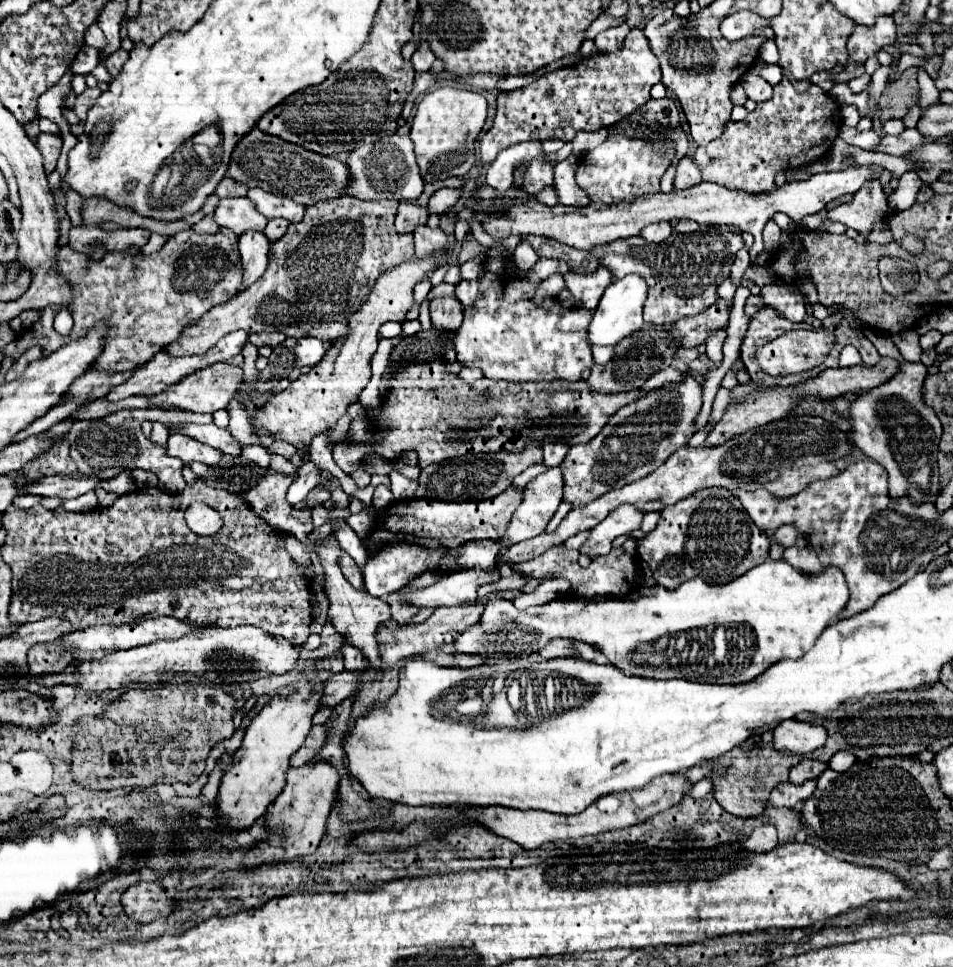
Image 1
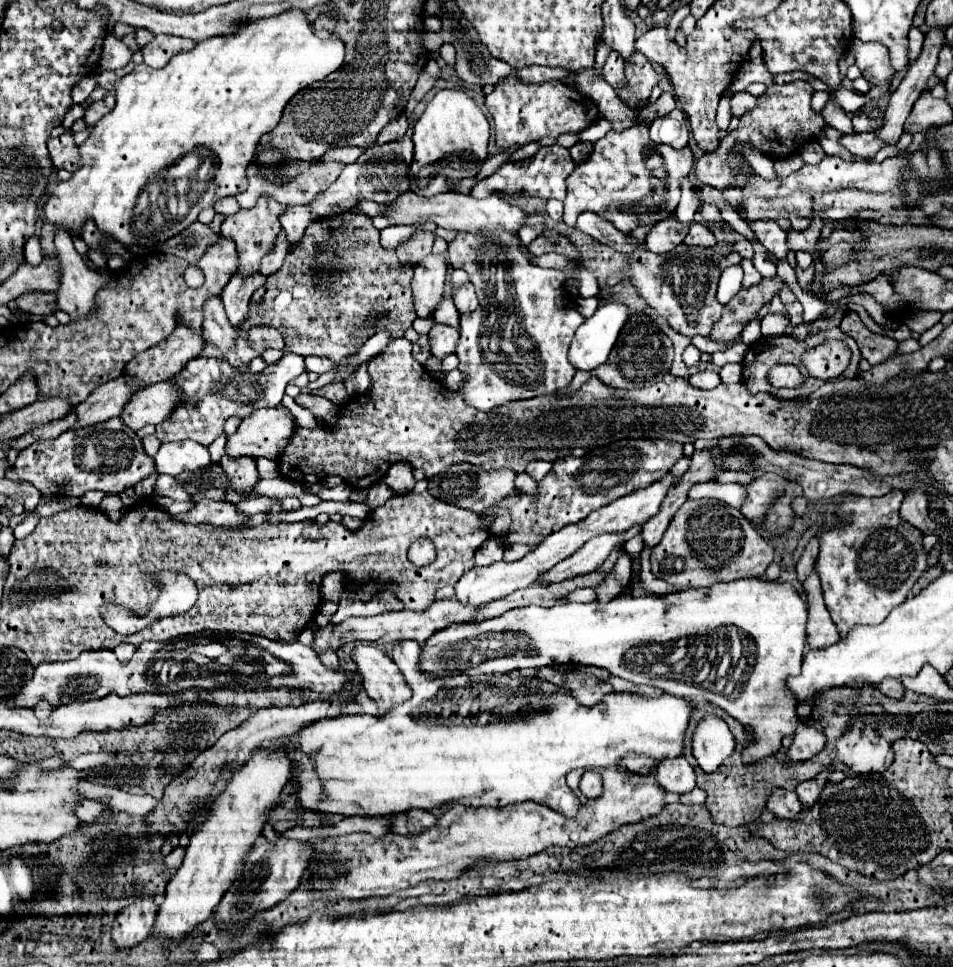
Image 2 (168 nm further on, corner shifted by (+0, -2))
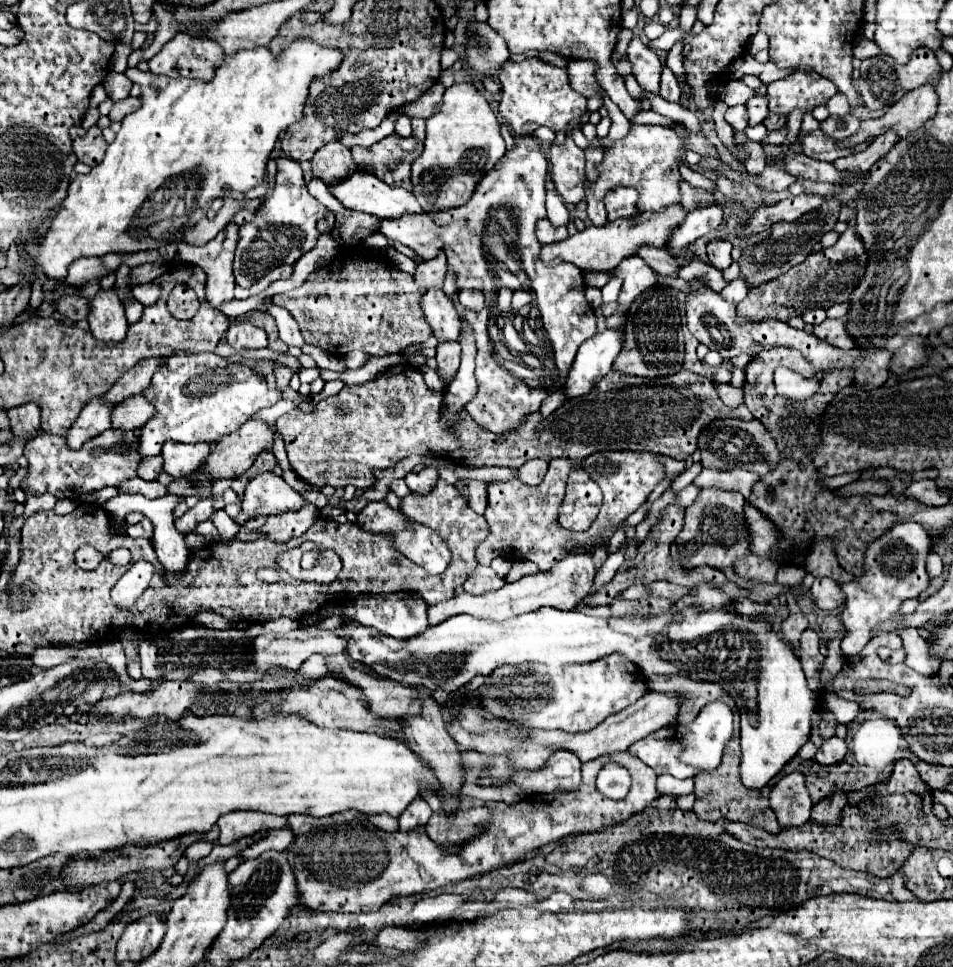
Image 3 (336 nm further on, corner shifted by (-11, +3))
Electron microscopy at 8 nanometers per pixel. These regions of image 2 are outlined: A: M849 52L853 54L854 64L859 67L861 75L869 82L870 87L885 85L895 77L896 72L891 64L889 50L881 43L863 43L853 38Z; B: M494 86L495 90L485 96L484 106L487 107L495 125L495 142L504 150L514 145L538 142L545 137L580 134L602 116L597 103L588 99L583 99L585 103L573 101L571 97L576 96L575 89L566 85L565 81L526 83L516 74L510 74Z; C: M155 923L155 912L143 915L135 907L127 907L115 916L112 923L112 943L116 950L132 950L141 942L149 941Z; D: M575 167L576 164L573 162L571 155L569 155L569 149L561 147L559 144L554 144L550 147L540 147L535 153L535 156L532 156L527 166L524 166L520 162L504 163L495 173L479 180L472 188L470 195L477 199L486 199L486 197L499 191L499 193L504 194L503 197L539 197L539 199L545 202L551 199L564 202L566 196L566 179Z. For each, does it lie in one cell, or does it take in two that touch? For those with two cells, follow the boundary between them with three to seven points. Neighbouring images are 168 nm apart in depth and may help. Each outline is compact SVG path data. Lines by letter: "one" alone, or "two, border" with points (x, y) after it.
A: one
B: one
C: one
D: one

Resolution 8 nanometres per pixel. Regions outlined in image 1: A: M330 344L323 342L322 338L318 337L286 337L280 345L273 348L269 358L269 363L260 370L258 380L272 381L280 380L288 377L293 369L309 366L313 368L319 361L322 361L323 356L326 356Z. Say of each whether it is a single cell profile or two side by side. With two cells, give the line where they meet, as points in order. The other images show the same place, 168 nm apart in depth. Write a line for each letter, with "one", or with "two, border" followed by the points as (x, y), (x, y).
A: one

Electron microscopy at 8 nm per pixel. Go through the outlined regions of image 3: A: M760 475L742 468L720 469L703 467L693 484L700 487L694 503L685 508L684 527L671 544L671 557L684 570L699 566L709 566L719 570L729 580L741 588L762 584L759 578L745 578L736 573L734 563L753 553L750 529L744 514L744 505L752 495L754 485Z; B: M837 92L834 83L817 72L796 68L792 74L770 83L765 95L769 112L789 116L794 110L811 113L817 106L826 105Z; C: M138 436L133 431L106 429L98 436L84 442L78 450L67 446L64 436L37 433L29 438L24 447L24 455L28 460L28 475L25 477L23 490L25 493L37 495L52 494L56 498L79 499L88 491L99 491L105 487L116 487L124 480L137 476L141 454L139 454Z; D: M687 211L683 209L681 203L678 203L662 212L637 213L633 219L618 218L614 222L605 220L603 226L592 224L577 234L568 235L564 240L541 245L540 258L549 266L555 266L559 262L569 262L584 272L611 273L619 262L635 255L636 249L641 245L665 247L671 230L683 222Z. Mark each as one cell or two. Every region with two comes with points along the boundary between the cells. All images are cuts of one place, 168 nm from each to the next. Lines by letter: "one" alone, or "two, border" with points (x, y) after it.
A: two, border (700, 489), (713, 486), (720, 489), (738, 491), (747, 501)
B: one
C: one
D: one

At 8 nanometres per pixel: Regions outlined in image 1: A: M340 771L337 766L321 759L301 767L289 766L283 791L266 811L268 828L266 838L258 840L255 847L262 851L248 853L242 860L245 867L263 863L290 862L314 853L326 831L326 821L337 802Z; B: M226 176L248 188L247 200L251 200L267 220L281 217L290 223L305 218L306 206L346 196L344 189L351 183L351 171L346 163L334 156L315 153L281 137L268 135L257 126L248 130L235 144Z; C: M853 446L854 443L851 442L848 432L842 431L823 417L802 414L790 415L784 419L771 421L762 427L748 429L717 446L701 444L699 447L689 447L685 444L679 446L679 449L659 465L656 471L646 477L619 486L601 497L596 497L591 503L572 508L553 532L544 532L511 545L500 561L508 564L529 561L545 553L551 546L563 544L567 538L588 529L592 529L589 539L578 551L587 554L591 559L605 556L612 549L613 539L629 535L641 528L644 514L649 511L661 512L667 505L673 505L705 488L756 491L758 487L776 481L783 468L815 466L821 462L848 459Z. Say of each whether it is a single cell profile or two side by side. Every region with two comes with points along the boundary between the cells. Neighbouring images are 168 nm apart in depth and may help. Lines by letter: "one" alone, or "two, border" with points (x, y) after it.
A: one
B: two, border (248, 188), (259, 186), (268, 192), (289, 196), (297, 203), (305, 206)
C: two, border (644, 513), (634, 504), (623, 502), (613, 508), (591, 528)

